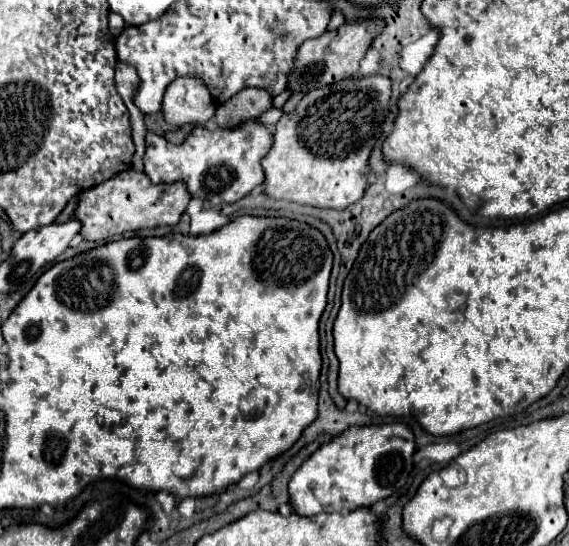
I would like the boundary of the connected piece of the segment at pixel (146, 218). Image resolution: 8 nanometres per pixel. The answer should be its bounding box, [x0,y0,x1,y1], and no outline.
[71,167,191,241]

